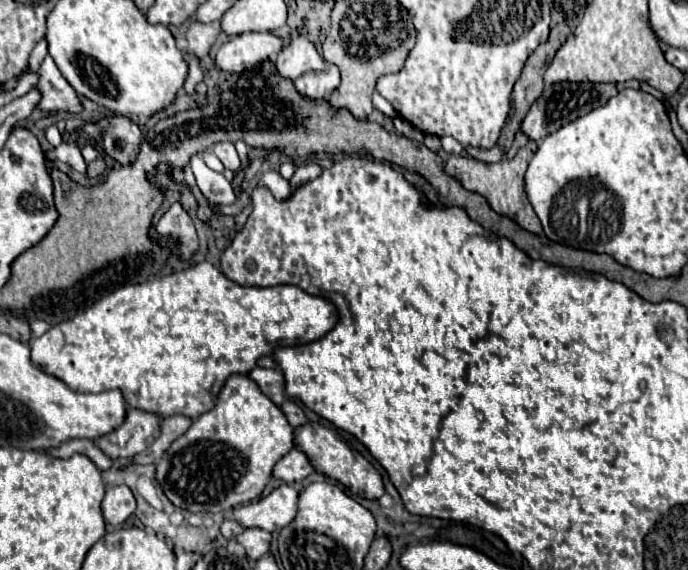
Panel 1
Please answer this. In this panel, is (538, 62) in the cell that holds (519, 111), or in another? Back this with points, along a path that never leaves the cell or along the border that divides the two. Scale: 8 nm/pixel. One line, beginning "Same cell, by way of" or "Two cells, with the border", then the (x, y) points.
Same cell, by way of (519, 94)

